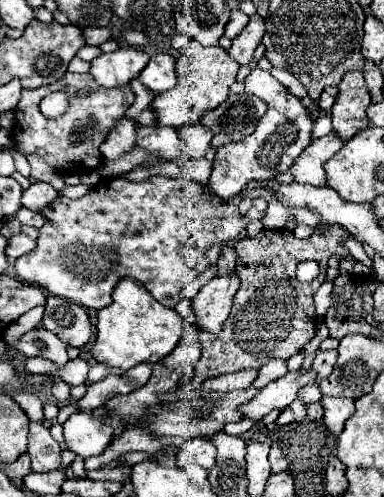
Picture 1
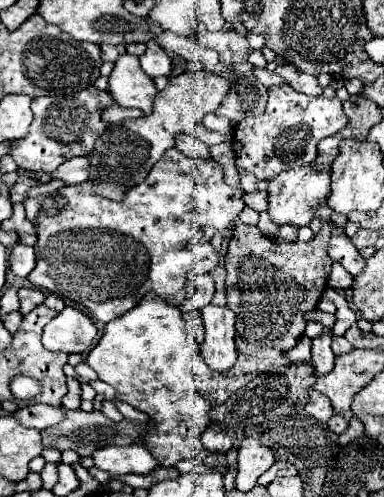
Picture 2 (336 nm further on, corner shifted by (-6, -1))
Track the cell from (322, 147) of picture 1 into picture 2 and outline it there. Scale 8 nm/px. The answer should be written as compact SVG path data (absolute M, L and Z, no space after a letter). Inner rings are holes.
M307 164L295 170L281 172L269 182L269 214L277 224L309 226L319 206L325 204L329 190L331 190L331 168L317 170L315 164Z

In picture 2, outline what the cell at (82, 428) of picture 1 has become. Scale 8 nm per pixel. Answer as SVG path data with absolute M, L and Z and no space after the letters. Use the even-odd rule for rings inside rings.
M137 444L99 448L91 454L91 458L99 470L109 472L113 478L121 474L149 474L157 464L151 452Z

